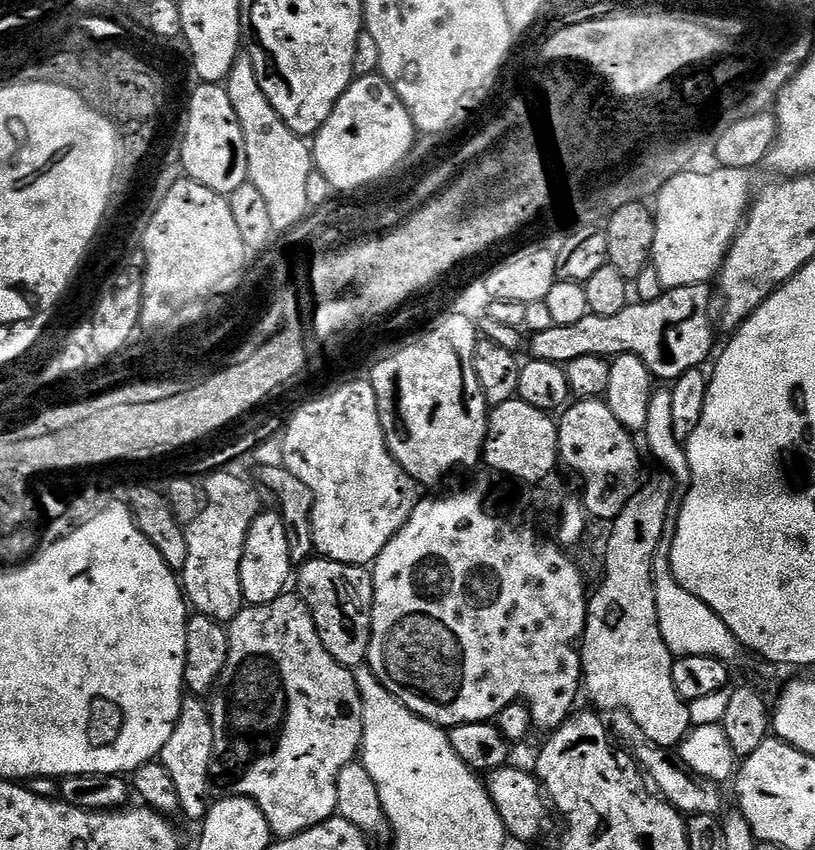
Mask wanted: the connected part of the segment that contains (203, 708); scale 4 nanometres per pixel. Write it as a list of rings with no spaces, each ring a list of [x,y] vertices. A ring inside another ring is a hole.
[[[195,694],[185,695],[178,722],[174,726],[174,734],[170,734],[166,746],[162,746],[158,763],[166,766],[166,774],[174,782],[174,790],[178,790],[180,812],[188,820],[203,821],[210,807],[208,800],[208,784],[212,780],[212,747],[214,746],[214,726],[209,705]]]

